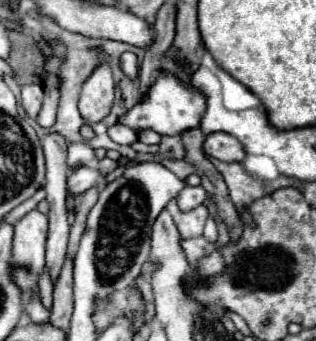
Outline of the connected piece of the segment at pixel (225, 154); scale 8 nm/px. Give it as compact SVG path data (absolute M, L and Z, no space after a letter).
M210 133L204 141L204 151L220 161L242 161L246 157L238 139L228 133Z

